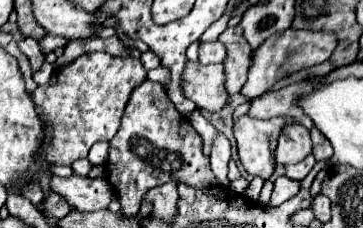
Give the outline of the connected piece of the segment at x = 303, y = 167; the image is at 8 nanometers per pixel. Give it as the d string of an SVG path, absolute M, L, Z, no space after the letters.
M310 153L306 159L302 159L302 163L290 163L290 167L286 167L286 175L288 175L290 179L302 181L302 179L310 173L310 169L312 169L314 163L316 163L316 159L314 159L314 155Z

